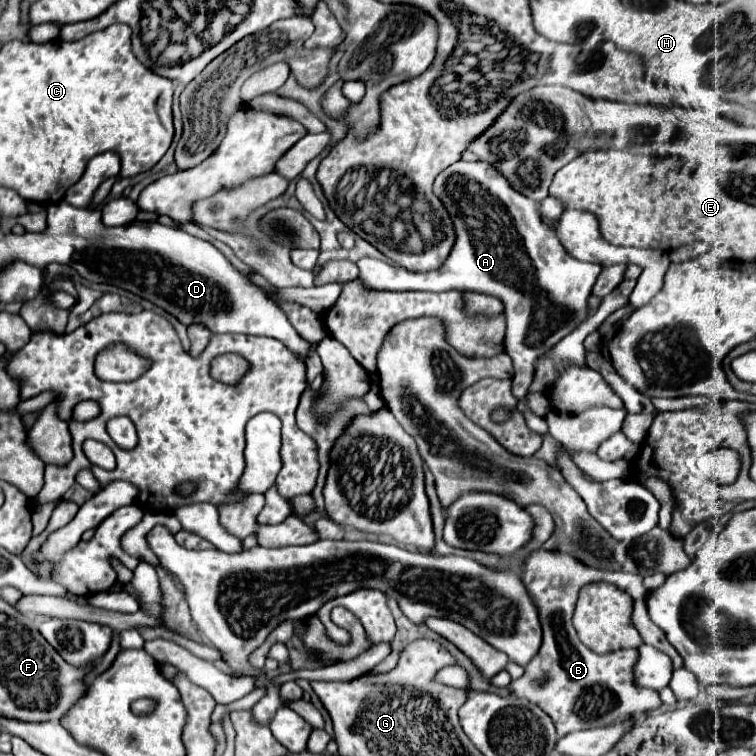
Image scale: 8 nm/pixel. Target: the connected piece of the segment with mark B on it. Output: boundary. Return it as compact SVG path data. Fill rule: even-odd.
M538 549L524 561L520 579L540 611L544 641L538 655L526 667L526 673L512 681L510 689L512 695L540 705L554 721L558 737L564 737L572 731L610 725L620 717L644 713L662 705L658 691L636 685L634 665L638 661L638 649L620 649L606 655L596 655L580 643L576 629L572 627L572 613L576 607L578 591L584 585L594 581L608 581L624 589L634 599L644 599L648 593L642 583L644 577L626 571L600 571L586 567L570 555Z

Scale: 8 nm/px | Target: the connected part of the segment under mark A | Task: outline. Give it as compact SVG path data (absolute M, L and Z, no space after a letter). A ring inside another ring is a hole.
M458 161L450 165L436 177L434 195L446 205L458 235L446 263L430 273L402 275L400 265L362 257L358 261L360 279L368 287L380 291L442 293L456 289L500 299L508 323L504 345L516 369L512 393L518 399L517 409L523 413L532 431L547 434L546 420L530 419L524 399L532 383L534 363L590 317L588 297L602 267L570 257L566 249L562 249L558 237L542 223L542 217L536 211L536 201L512 189L506 177L486 161Z

